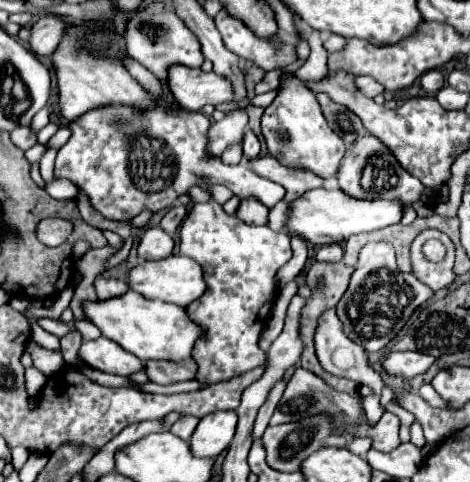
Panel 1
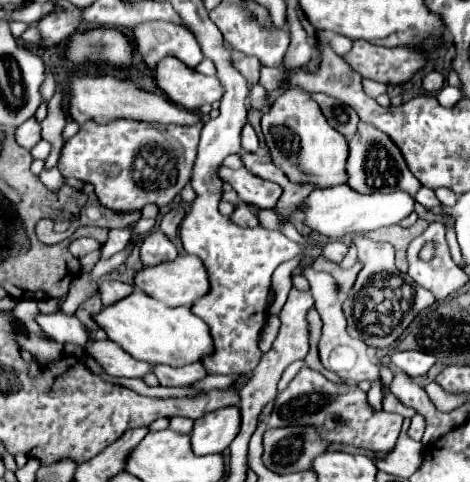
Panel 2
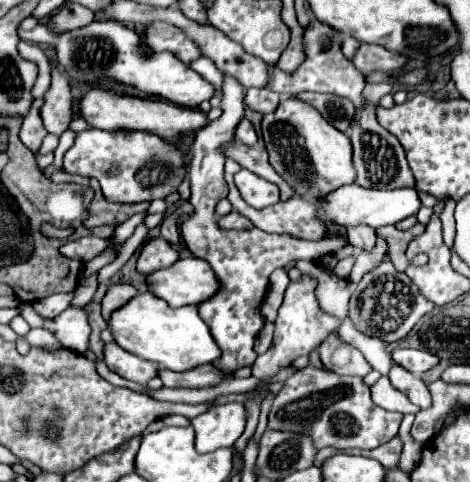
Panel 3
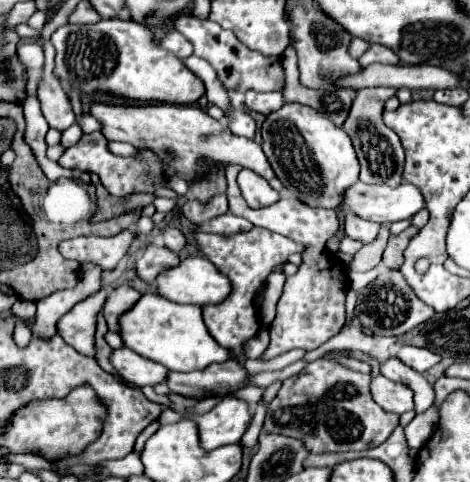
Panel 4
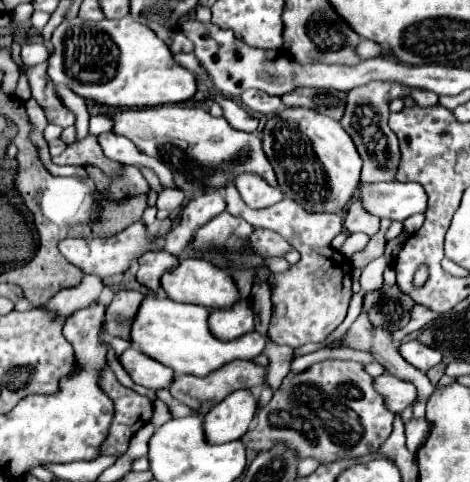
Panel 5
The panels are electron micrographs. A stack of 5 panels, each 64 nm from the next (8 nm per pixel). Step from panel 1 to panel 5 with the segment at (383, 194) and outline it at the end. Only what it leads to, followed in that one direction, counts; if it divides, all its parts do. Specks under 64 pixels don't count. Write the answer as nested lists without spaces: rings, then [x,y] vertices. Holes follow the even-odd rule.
[[[370,82],[366,86],[358,86],[348,92],[348,104],[346,114],[340,120],[342,128],[352,136],[356,150],[360,152],[360,158],[364,160],[362,168],[362,182],[394,182],[396,172],[400,166],[400,148],[396,134],[388,128],[388,102],[390,98],[400,98],[410,94],[420,106],[434,106],[438,102],[436,94],[430,90],[418,90],[408,88],[404,84],[388,84],[388,82]]]

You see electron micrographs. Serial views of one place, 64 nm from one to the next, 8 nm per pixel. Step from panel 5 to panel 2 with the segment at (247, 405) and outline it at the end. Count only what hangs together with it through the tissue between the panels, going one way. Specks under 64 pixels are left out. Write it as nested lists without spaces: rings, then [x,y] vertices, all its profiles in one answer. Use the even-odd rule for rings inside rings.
[[[236,406],[214,410],[194,422],[192,450],[198,456],[224,452],[240,430],[240,412]]]

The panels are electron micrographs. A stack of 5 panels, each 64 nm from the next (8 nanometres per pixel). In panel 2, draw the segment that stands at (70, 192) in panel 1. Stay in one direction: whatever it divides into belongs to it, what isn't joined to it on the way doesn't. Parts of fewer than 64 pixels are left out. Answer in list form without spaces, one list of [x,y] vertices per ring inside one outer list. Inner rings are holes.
[[[52,168],[50,172],[42,172],[42,174],[40,174],[40,180],[42,180],[42,184],[44,184],[50,192],[60,192],[60,188],[66,186],[64,176],[62,176],[56,168]]]

